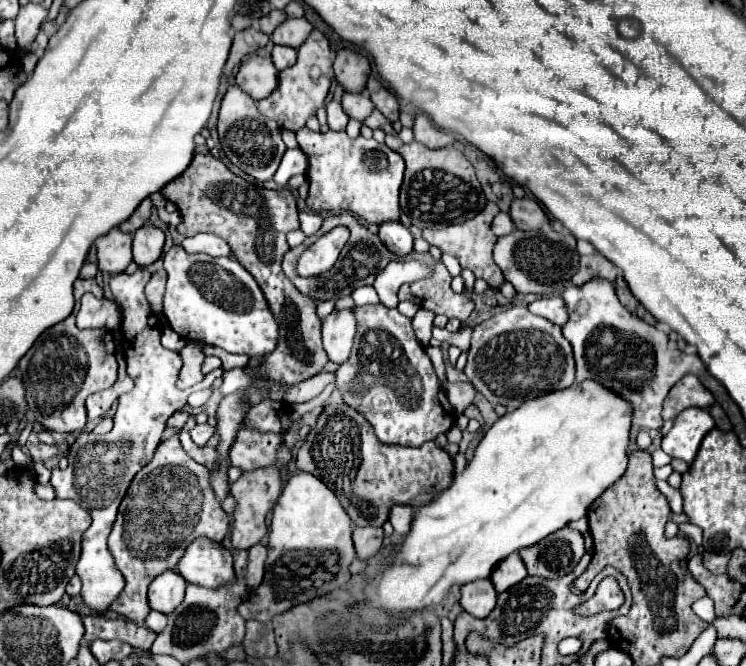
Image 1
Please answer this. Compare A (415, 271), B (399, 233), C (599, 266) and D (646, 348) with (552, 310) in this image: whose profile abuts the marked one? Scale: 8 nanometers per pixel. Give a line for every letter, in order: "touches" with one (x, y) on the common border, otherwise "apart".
A: apart
B: apart
C: apart
D: touches (567, 310)

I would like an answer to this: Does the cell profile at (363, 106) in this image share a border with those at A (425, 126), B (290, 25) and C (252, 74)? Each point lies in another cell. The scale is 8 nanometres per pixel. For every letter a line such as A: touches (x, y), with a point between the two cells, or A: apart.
A: apart
B: apart
C: apart

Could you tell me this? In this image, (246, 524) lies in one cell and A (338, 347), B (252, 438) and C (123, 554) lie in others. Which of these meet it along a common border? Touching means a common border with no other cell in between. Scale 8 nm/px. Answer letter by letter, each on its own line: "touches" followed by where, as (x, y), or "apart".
A: apart
B: touches (266, 466)
C: touches (229, 526)

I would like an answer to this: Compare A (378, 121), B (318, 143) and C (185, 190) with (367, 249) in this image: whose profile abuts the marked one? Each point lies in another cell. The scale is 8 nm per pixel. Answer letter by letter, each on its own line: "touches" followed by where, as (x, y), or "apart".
A: apart
B: touches (352, 214)
C: touches (292, 283)

